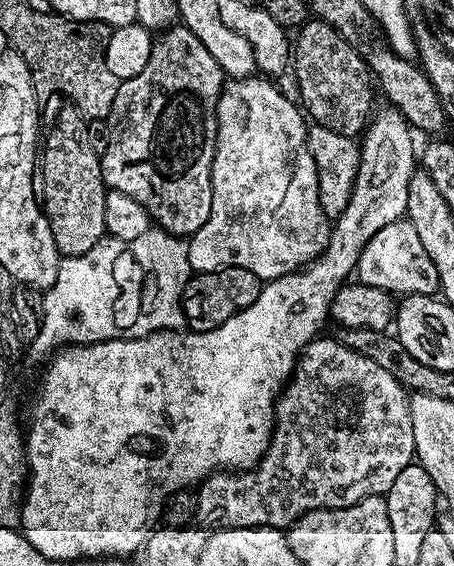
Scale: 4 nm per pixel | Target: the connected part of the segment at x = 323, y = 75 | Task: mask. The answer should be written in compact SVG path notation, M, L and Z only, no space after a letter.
M319 20L308 21L305 26L299 27L297 34L300 35L297 38L295 35L294 38L294 74L296 70L296 86L300 89L298 102L303 113L315 125L330 128L330 132L338 132L350 139L363 135L374 114L374 109L372 110L374 82L367 66L360 59L359 52L334 27Z

